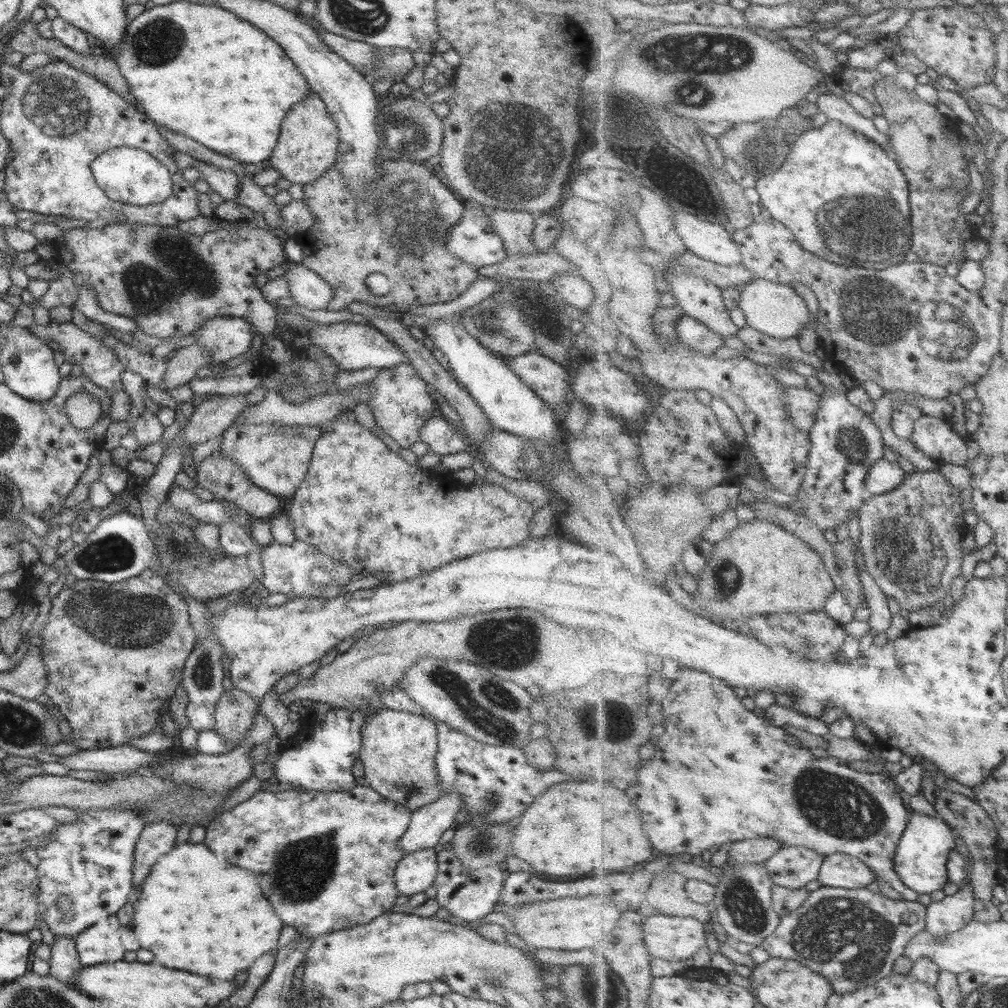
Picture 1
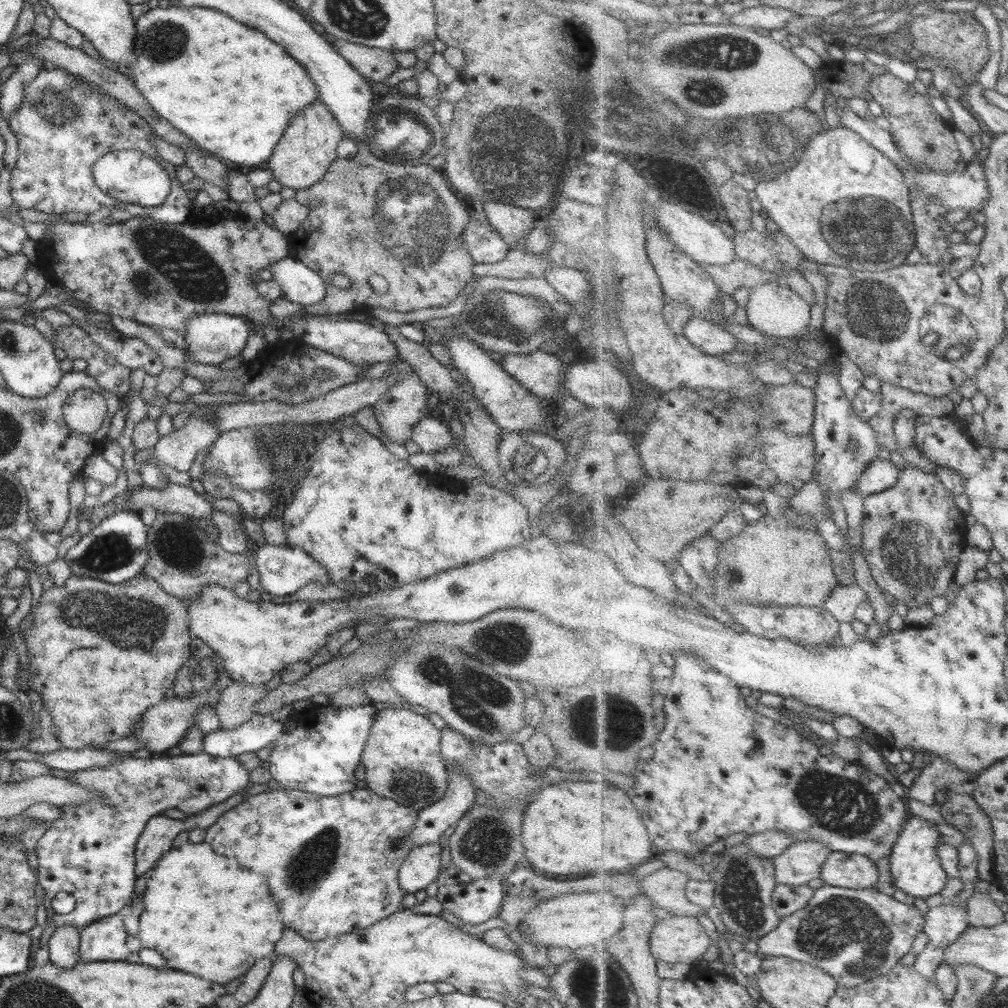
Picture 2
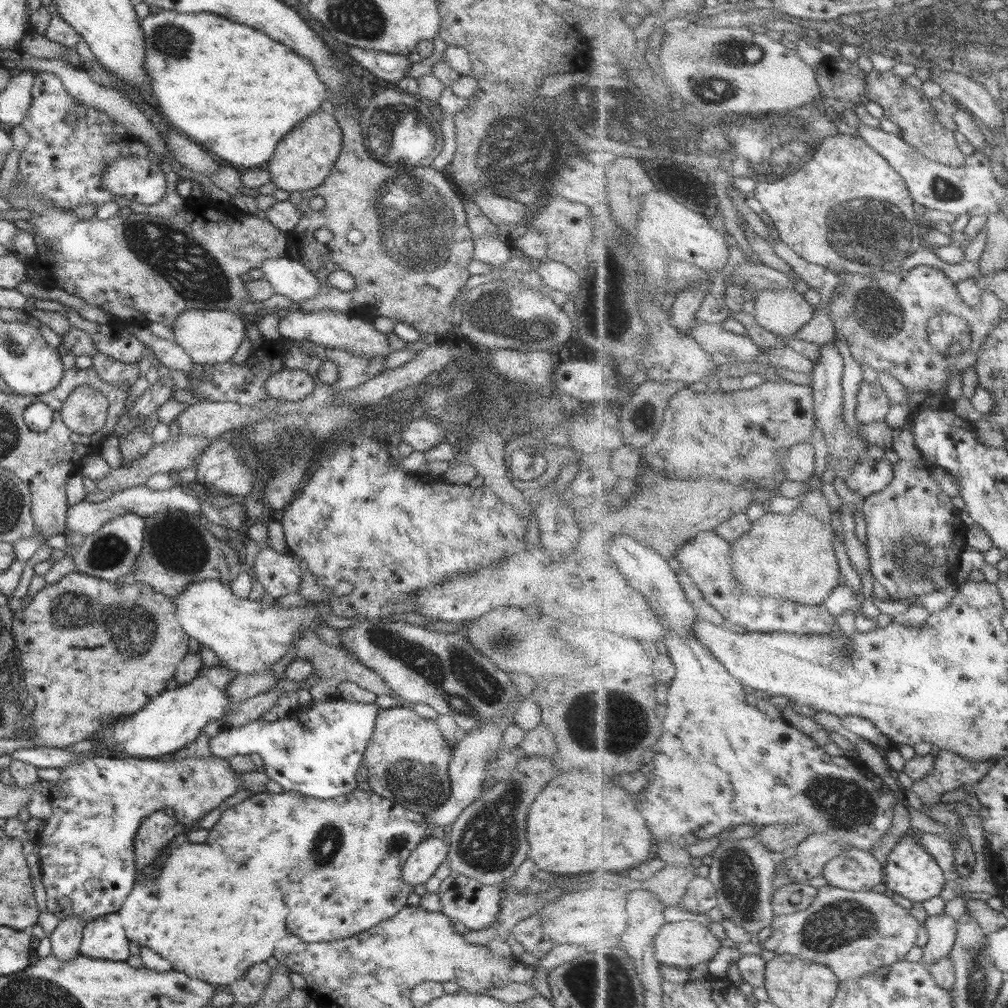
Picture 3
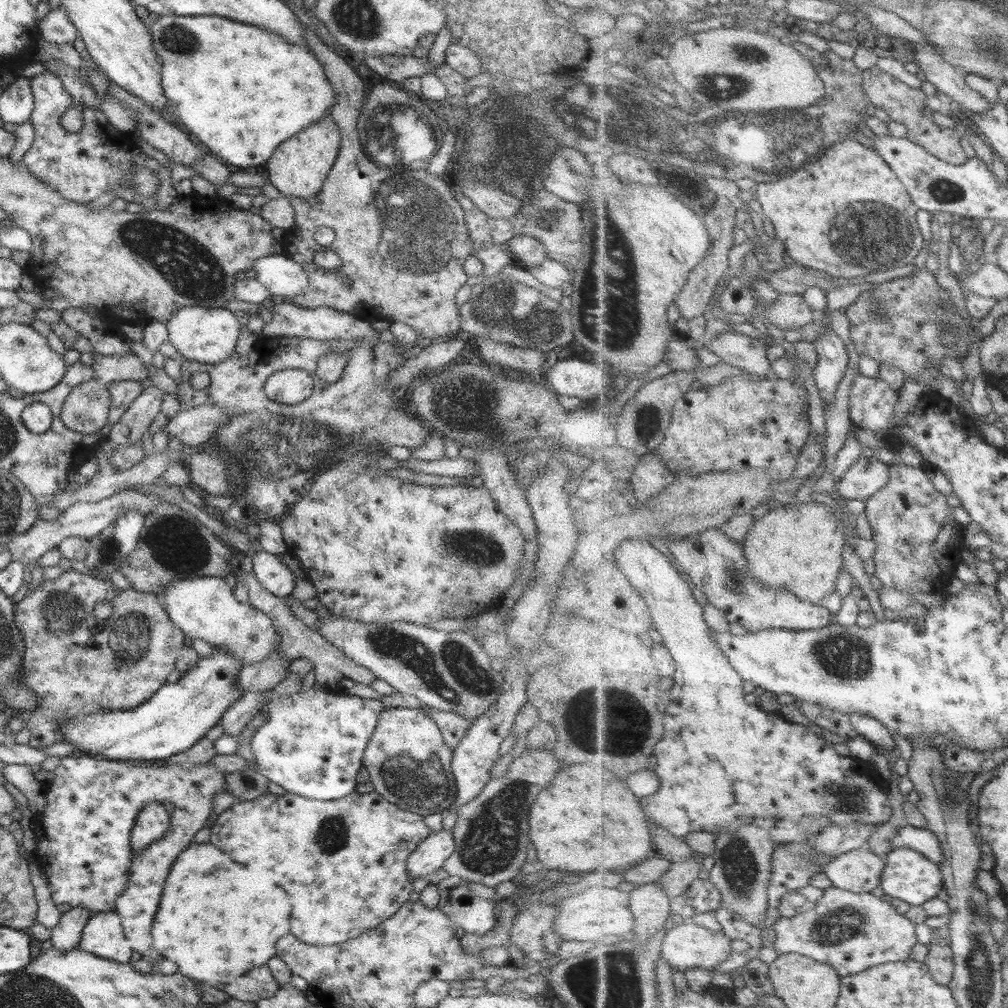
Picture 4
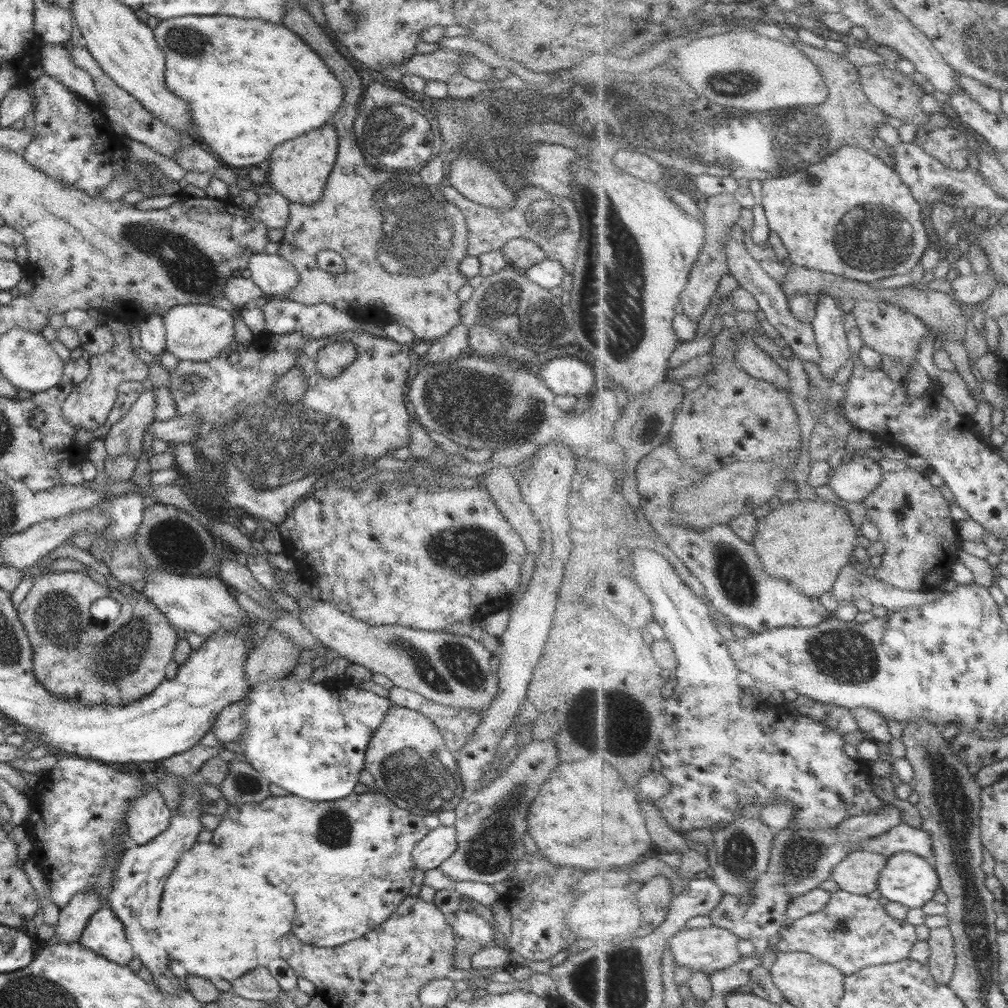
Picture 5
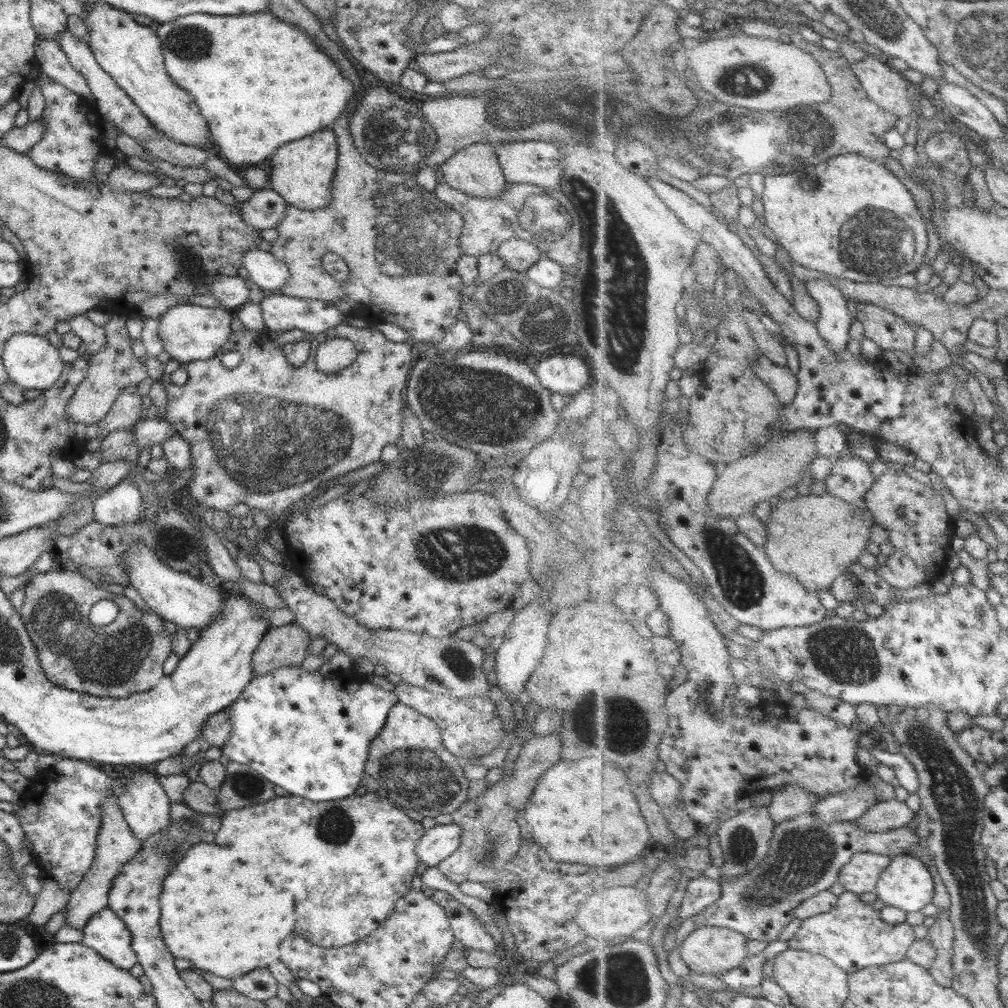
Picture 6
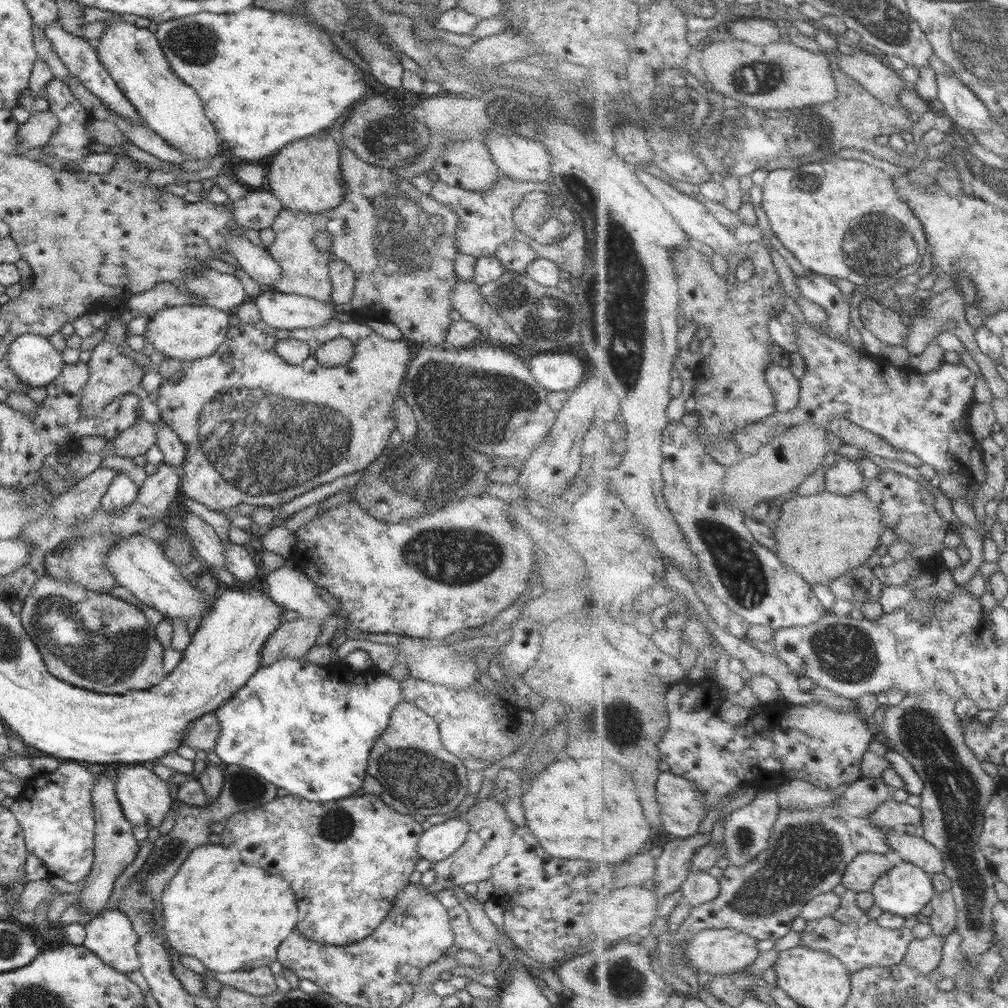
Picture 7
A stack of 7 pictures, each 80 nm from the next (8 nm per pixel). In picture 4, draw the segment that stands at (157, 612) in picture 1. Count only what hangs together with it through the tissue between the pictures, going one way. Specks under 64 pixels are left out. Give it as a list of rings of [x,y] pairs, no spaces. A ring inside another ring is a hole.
[[[72,569],[64,571],[55,579],[44,579],[39,584],[39,587],[36,587],[29,595],[25,595],[19,603],[15,604],[15,619],[17,627],[24,637],[23,668],[25,670],[25,681],[29,689],[37,694],[37,709],[32,713],[32,716],[26,718],[25,724],[31,732],[29,745],[32,748],[38,749],[50,746],[54,742],[58,742],[58,740],[63,740],[63,736],[59,732],[59,724],[66,719],[89,715],[101,710],[128,710],[146,702],[161,686],[167,683],[166,678],[175,668],[176,659],[185,653],[184,646],[188,644],[188,638],[185,636],[184,631],[180,630],[170,620],[168,613],[163,607],[160,595],[146,591],[138,591],[132,587],[126,590],[119,590],[109,579],[104,581],[97,579],[94,575],[84,575]],[[100,601],[110,601],[115,606],[114,612],[105,622],[99,622],[93,613],[95,606]]]

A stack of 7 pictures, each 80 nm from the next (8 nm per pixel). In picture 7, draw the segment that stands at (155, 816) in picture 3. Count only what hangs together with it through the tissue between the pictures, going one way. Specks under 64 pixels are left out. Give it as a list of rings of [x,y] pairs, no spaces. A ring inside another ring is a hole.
[[[122,764],[117,770],[115,789],[122,812],[132,826],[147,826],[148,830],[160,826],[173,803],[168,782],[160,779],[154,771],[144,767],[143,764]]]

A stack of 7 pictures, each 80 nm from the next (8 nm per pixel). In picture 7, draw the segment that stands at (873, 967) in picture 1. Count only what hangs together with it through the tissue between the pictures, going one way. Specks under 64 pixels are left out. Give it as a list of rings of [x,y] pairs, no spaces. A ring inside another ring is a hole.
[[[848,889],[843,895],[843,906],[838,912],[827,918],[807,922],[803,932],[803,945],[835,954],[855,973],[866,967],[894,966],[902,963],[910,944],[917,936],[907,927],[891,930],[880,926],[878,920],[870,918],[868,912],[858,906],[858,893]]]

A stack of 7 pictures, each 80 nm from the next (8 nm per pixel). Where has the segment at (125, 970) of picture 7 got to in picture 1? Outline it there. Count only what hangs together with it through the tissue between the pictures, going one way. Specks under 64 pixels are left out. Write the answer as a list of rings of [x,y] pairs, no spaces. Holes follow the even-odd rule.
[[[111,915],[76,935],[80,964],[87,967],[124,960],[126,949],[120,941],[122,929],[117,916]]]

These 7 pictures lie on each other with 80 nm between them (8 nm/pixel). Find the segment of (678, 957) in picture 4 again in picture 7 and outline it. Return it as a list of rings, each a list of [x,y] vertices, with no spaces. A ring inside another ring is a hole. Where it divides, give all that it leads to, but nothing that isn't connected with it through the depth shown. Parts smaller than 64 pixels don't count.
[[[707,929],[688,945],[687,956],[701,972],[713,976],[718,974],[732,977],[758,960],[758,956],[760,956],[758,942],[760,942],[759,938],[740,932],[740,930]]]

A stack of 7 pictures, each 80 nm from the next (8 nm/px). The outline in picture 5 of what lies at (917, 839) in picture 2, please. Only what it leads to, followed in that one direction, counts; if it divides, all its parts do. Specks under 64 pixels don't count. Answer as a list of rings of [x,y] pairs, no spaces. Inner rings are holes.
[[[912,852],[899,853],[889,858],[879,888],[886,899],[906,904],[910,909],[922,908],[934,900],[940,889],[943,889],[942,880],[934,862]]]

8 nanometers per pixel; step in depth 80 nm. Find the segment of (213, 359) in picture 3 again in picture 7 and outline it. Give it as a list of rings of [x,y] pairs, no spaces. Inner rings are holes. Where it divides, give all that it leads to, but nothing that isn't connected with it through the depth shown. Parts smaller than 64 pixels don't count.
[[[181,305],[167,307],[150,318],[142,335],[166,358],[192,361],[214,354],[228,334],[228,313],[210,306]]]

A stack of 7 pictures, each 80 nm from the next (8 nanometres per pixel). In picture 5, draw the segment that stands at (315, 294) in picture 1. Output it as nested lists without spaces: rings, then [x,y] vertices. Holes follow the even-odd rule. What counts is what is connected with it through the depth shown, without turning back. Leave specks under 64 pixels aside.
[[[266,252],[249,258],[250,279],[268,298],[287,293],[299,281],[297,270],[278,254]]]

